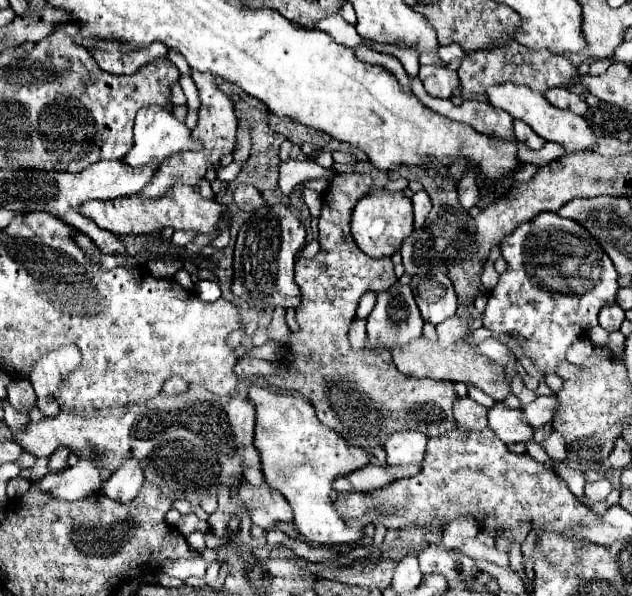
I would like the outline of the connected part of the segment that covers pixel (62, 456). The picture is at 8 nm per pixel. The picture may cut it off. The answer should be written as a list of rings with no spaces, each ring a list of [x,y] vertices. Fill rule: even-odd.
[[[58,449],[52,457],[50,457],[50,463],[48,463],[48,469],[50,471],[54,471],[54,473],[58,473],[60,469],[64,469],[66,467],[66,461],[68,461],[68,455],[70,455],[70,451],[66,449]]]

